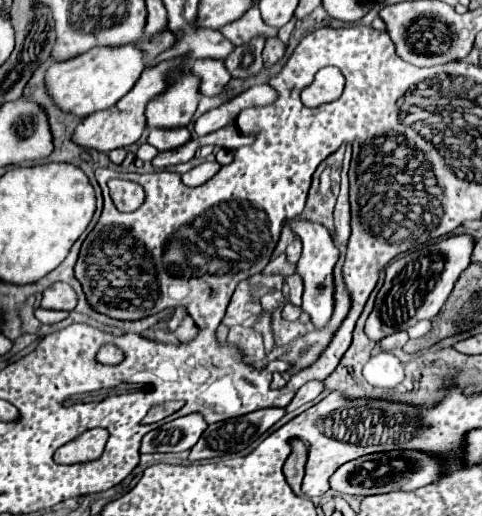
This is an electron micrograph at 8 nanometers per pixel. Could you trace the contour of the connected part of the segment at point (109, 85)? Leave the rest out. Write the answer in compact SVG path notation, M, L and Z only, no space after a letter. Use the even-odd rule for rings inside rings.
M133 45L93 47L75 59L53 63L45 73L45 91L59 109L83 119L95 111L113 107L121 97L125 97L137 83L143 67L145 57Z

